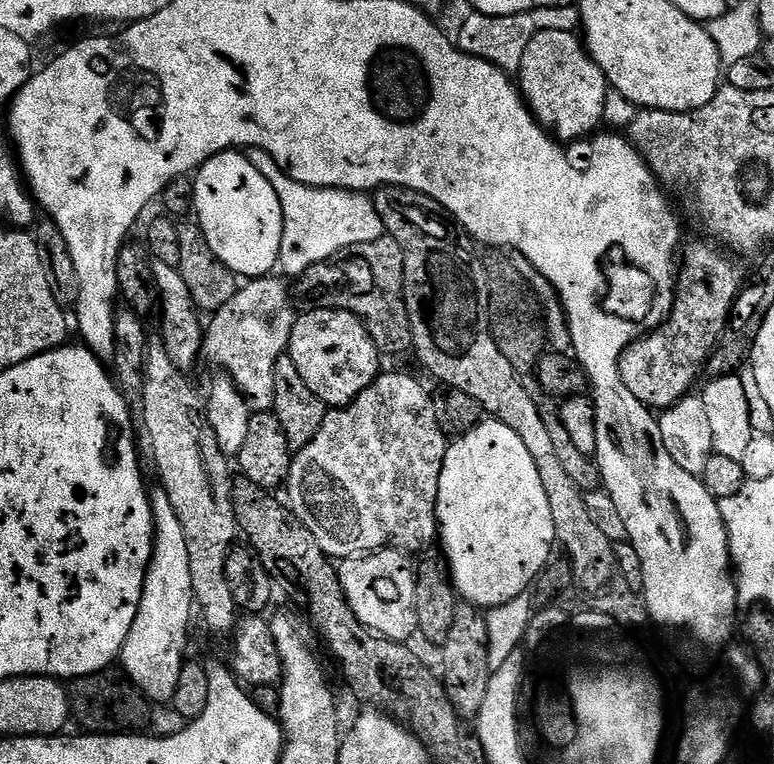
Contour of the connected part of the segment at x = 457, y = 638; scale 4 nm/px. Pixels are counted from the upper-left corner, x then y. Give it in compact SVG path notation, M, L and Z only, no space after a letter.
M457 603L454 626L450 626L450 634L446 634L442 648L444 648L442 683L446 694L461 721L475 721L478 710L482 710L482 702L486 698L486 686L490 675L485 613L475 608L473 604Z

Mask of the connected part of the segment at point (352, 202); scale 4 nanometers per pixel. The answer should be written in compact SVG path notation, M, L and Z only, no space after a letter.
M250 148L246 155L258 174L262 174L262 178L274 186L274 194L278 194L278 202L282 202L284 225L278 268L285 272L285 277L299 278L303 272L310 270L310 266L326 262L326 258L350 246L374 242L386 235L384 223L371 195L348 192L345 188L306 186L302 182L294 182L294 178L280 169L278 162L274 162L266 150Z

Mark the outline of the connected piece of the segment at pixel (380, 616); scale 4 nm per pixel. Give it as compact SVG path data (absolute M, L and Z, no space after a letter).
M385 548L355 558L344 558L339 561L338 571L346 602L350 610L354 610L362 626L384 636L387 640L397 642L411 641L411 636L417 635L414 602L416 569L409 553L395 548Z

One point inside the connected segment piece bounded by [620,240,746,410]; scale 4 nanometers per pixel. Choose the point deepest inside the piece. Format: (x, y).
(659, 369)

